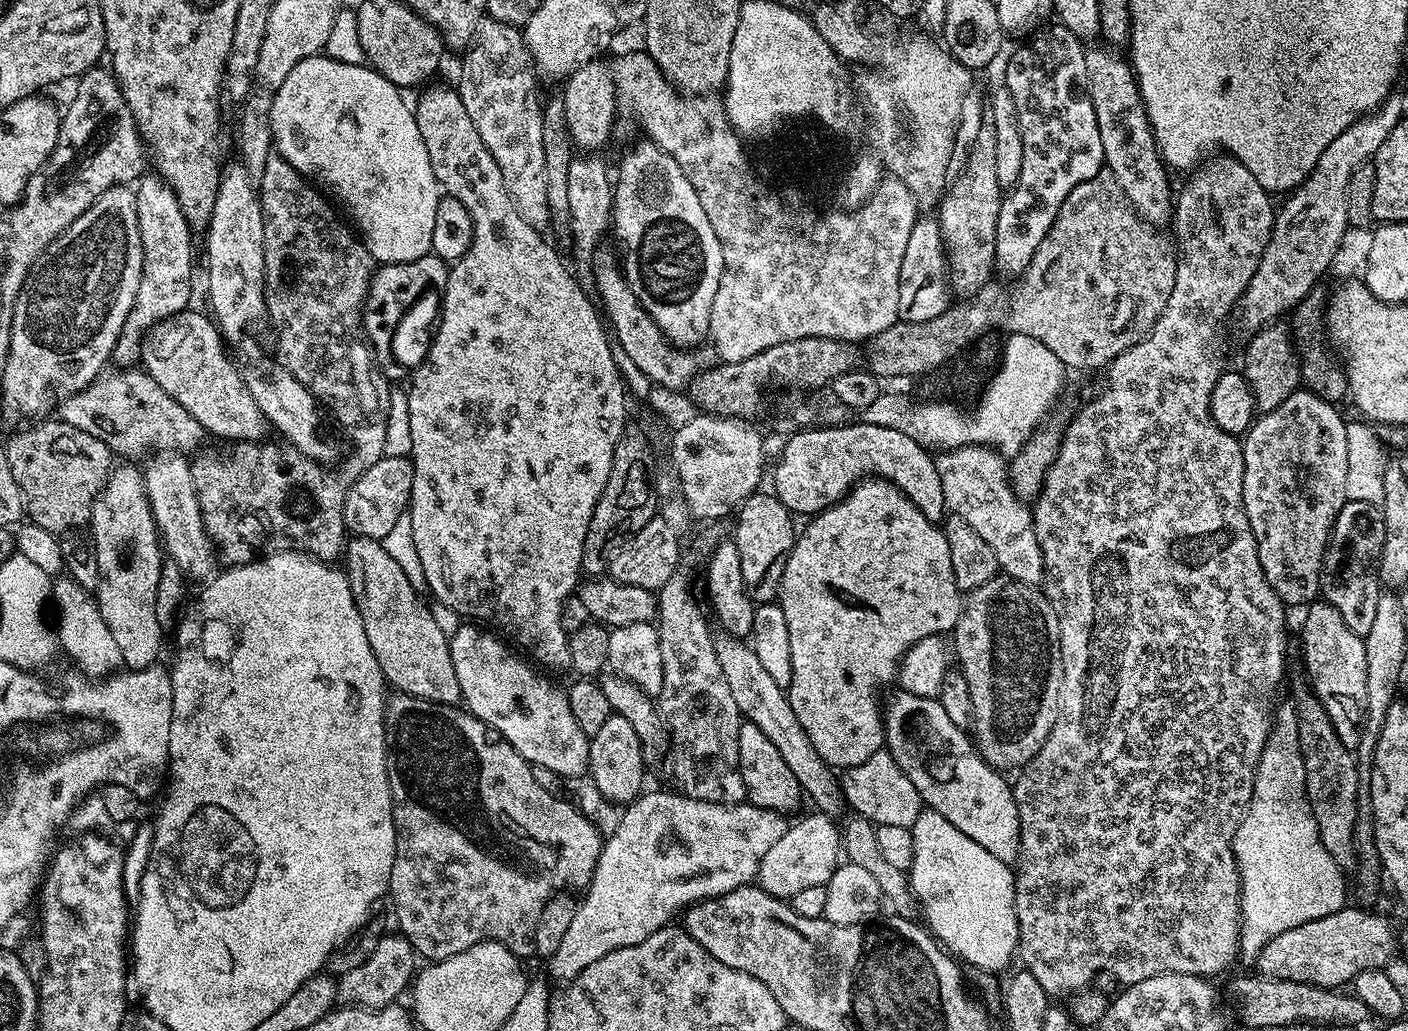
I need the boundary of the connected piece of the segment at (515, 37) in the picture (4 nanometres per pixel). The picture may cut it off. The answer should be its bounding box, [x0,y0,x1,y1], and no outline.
[458,18,551,229]

